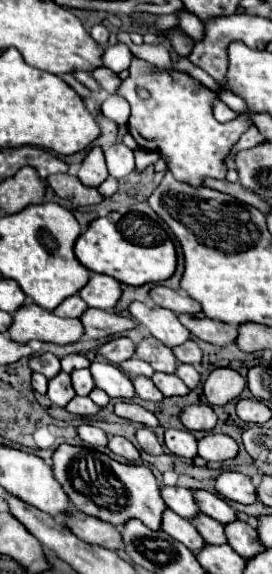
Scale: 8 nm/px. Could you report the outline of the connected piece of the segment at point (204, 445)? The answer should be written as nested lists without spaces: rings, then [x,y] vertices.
[[[209,433],[199,441],[199,455],[207,461],[229,461],[239,453],[237,443],[229,435]]]

